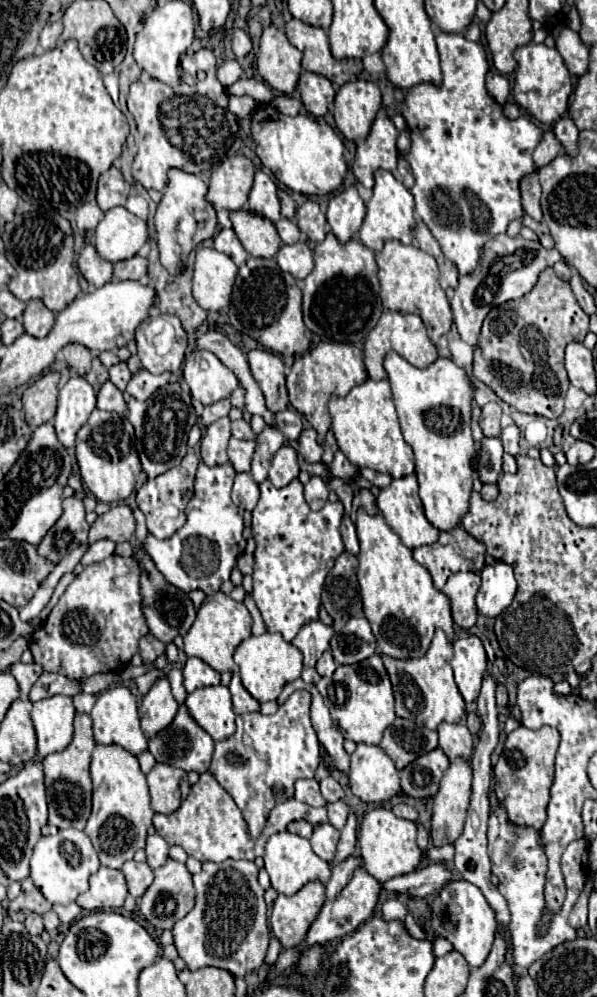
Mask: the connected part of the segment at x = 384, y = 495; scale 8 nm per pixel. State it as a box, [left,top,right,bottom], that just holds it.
[377,474,439,548]

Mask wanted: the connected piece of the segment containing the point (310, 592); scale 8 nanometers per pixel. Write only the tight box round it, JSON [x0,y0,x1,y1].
[253,480,345,642]

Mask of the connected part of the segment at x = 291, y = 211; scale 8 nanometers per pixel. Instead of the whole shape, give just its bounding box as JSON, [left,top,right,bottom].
[279,190,297,220]

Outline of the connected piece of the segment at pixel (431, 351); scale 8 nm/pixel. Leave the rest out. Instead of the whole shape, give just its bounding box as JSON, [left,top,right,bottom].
[365,310,437,380]

